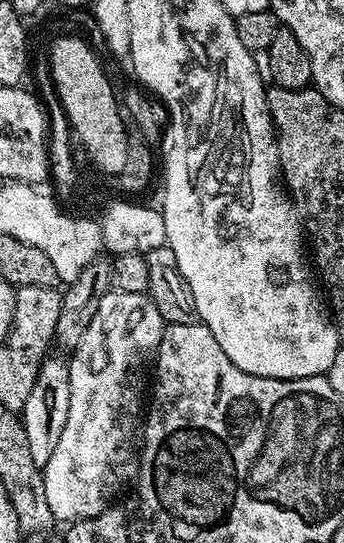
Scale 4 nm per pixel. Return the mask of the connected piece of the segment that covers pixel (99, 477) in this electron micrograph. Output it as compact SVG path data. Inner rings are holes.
M109 291L98 306L98 315L94 315L94 320L86 330L86 335L82 335L82 343L71 354L68 361L70 371L70 412L66 415L66 427L62 427L62 439L58 439L58 447L54 447L54 455L50 455L50 463L42 466L44 475L44 486L46 487L46 503L50 503L50 511L57 522L71 523L79 519L91 519L96 514L96 509L100 511L100 505L104 505L104 497L112 497L116 489L122 490L120 485L126 485L132 478L132 469L136 469L136 457L132 457L132 429L136 429L136 409L140 409L143 399L146 396L146 381L144 385L144 372L149 372L150 362L156 356L156 350L160 347L160 340L164 334L166 323L162 315L158 315L158 307L154 307L151 297L143 293L126 293L123 291Z

